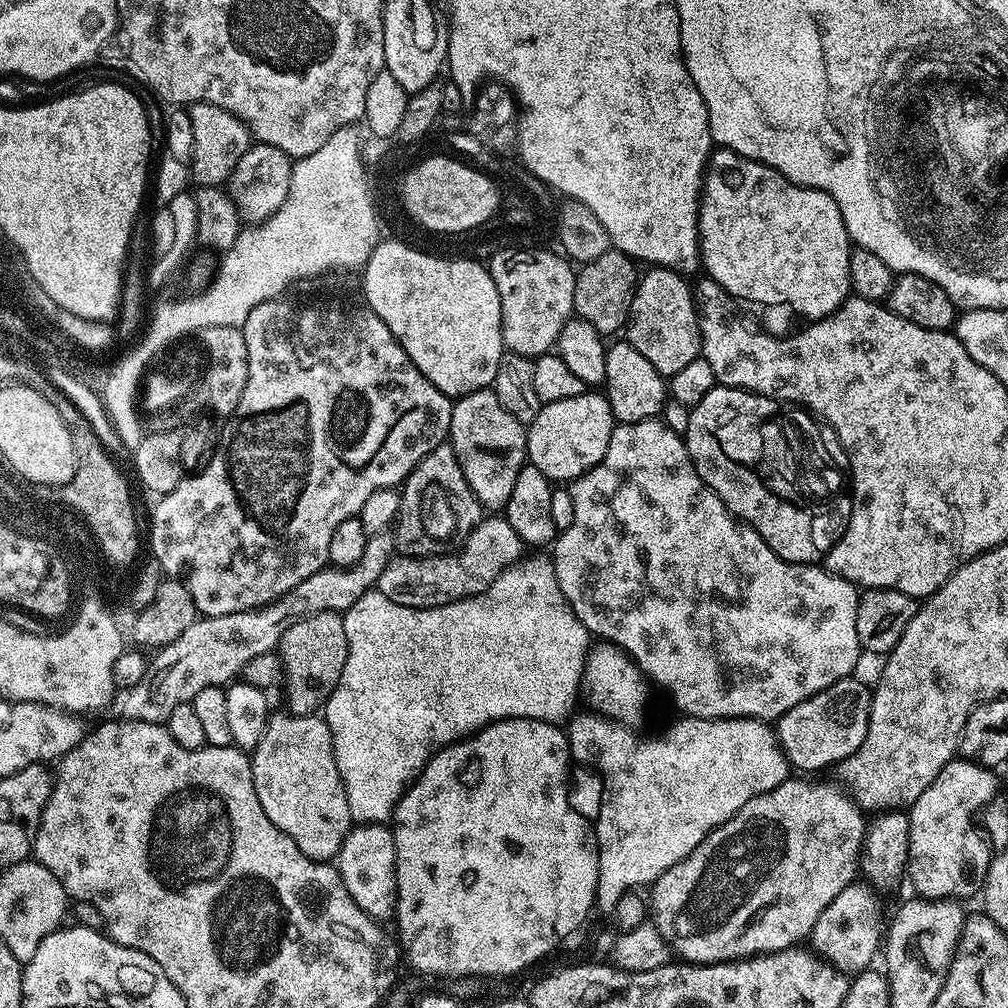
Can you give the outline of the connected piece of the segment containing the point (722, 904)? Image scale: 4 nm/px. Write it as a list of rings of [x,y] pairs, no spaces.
[[[789,778],[783,780],[778,786],[774,786],[768,792],[758,794],[742,806],[722,826],[718,826],[706,839],[694,849],[682,862],[670,866],[651,885],[650,892],[650,920],[656,929],[662,934],[662,938],[668,941],[671,951],[676,952],[681,961],[690,964],[723,964],[726,960],[742,960],[750,956],[759,956],[766,952],[781,952],[784,948],[790,948],[807,941],[812,935],[814,922],[818,922],[818,914],[846,890],[857,879],[862,868],[862,853],[864,851],[864,834],[866,831],[865,813],[856,805],[855,799],[847,791],[839,788],[841,785],[823,784],[820,778]]]

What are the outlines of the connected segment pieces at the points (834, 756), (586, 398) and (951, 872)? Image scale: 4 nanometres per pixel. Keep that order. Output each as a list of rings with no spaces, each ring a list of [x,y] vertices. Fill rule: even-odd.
[[[857,678],[839,680],[826,690],[814,694],[806,702],[794,706],[775,721],[774,731],[783,749],[785,759],[793,769],[801,768],[801,773],[816,774],[827,764],[839,765],[841,760],[850,758],[862,746],[868,729],[868,719],[872,709],[872,692]]]
[[[586,390],[578,398],[562,398],[562,402],[541,404],[534,422],[526,428],[527,463],[542,470],[542,474],[553,482],[577,480],[604,460],[613,427],[610,402],[607,396],[596,390]]]
[[[954,758],[944,767],[942,774],[918,794],[918,798],[907,809],[908,821],[910,822],[910,854],[906,869],[907,883],[912,883],[912,888],[917,897],[927,900],[961,898],[960,896],[977,895],[978,889],[983,885],[984,878],[988,874],[990,849],[988,841],[972,825],[972,819],[977,819],[978,813],[984,805],[997,799],[996,792],[997,773],[975,760]]]

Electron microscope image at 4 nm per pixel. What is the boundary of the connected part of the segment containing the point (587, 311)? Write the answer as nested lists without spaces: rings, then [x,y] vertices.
[[[609,250],[602,254],[602,258],[583,265],[576,272],[573,313],[579,319],[590,322],[590,326],[594,326],[594,330],[601,334],[616,332],[619,328],[621,331],[628,323],[630,306],[634,302],[638,283],[636,268],[638,269],[637,261],[624,252],[615,250]]]

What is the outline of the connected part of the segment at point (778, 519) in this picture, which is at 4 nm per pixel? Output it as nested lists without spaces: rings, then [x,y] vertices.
[[[717,386],[690,409],[690,426],[683,432],[684,444],[688,447],[690,458],[702,482],[738,520],[749,524],[761,538],[768,543],[770,550],[791,564],[811,564],[816,562],[816,552],[812,552],[812,540],[808,540],[808,512],[796,504],[796,496],[788,492],[788,484],[768,472],[764,464],[756,464],[756,420],[768,412],[768,396],[759,396],[757,392],[748,392],[745,388],[726,388]]]

